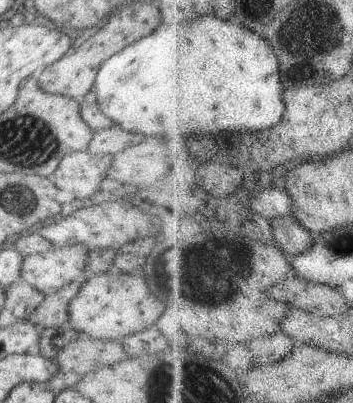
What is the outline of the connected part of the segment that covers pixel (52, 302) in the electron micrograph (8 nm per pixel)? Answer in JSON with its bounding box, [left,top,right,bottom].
[27,280,82,329]

